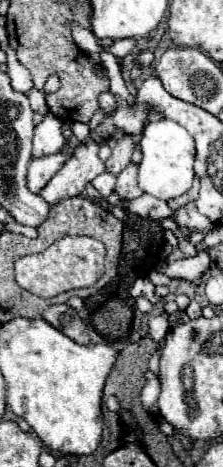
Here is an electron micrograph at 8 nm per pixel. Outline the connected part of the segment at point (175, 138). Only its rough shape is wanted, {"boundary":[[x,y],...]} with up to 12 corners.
{"boundary":[[174,120],[142,132],[138,186],[168,202],[195,176],[194,138]]}

